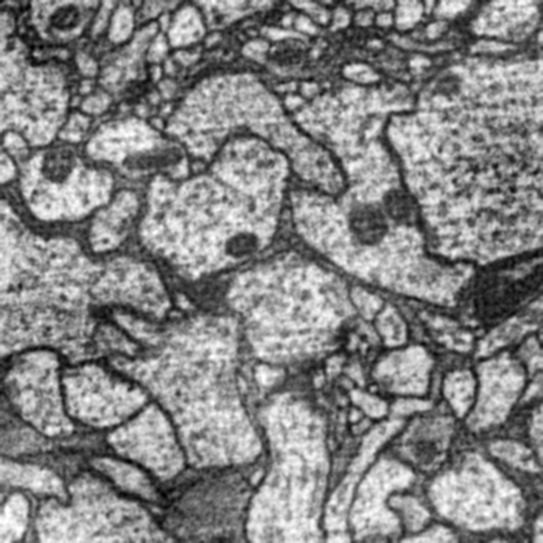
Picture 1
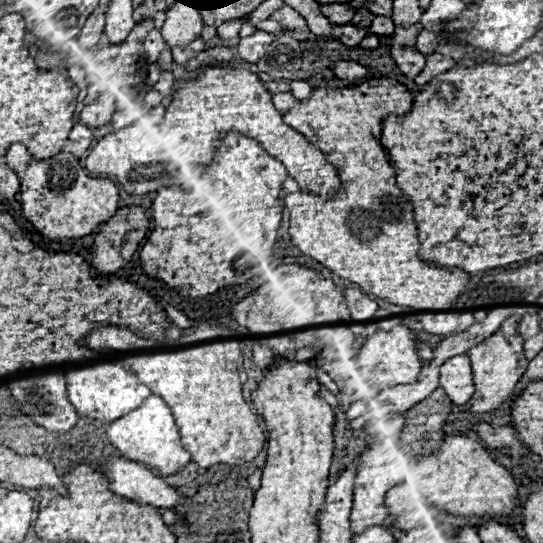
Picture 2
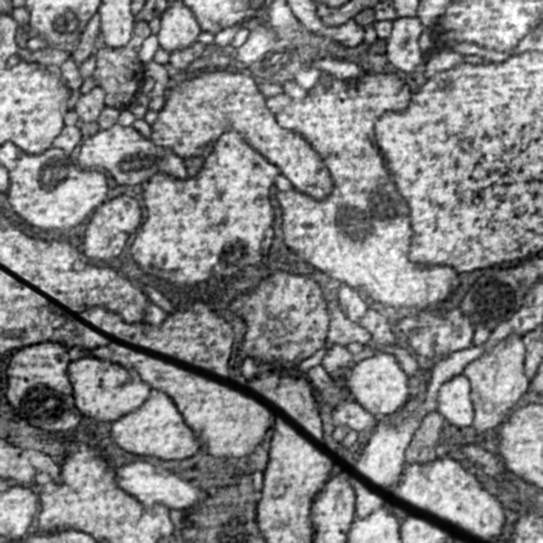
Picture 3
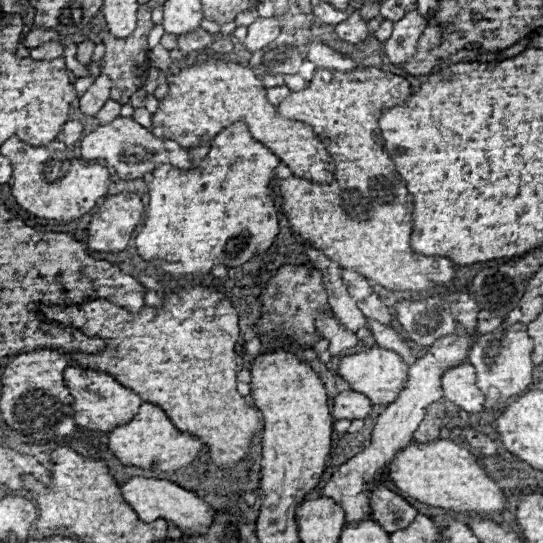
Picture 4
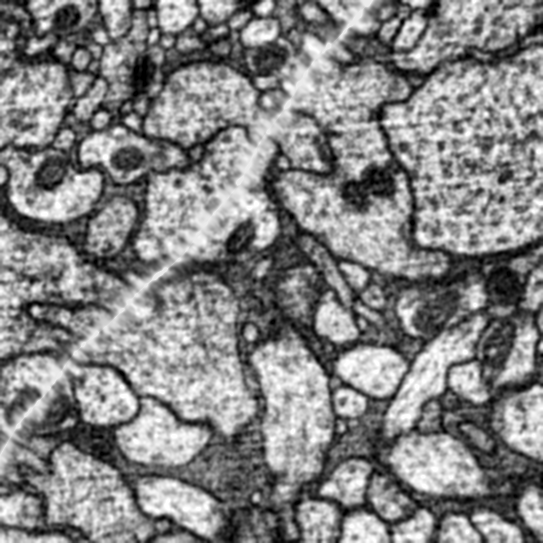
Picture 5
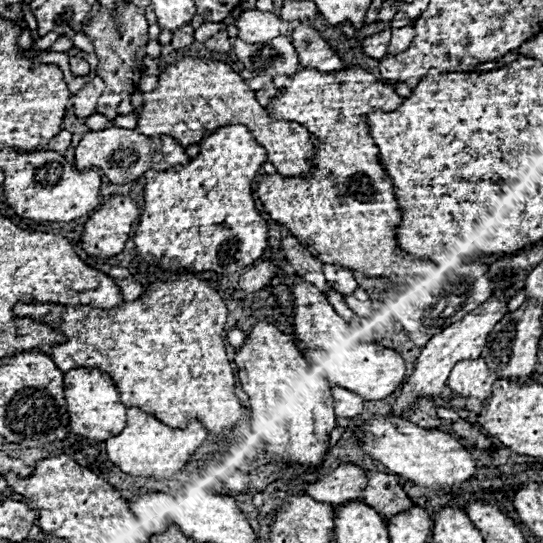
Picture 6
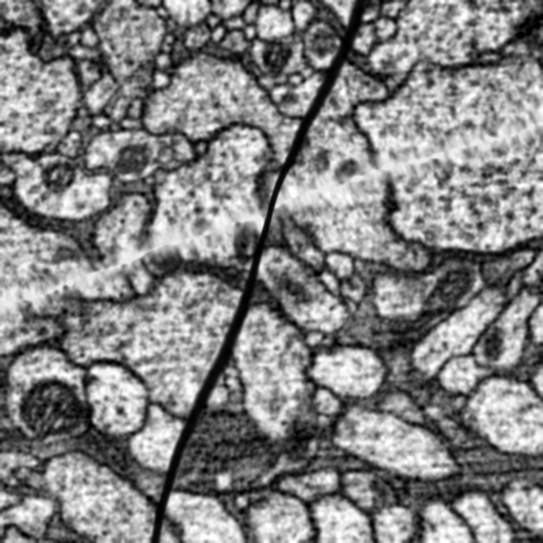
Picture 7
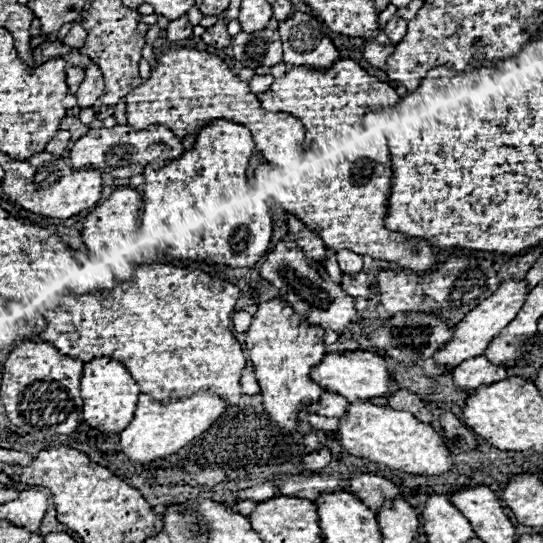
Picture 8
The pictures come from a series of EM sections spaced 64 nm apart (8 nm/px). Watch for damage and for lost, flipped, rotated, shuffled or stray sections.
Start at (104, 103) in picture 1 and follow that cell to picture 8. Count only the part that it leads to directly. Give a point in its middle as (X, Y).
(90, 90)

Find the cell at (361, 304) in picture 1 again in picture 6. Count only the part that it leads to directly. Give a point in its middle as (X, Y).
(339, 278)

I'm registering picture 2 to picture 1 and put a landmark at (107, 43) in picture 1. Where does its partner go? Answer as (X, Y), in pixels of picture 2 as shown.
(104, 44)

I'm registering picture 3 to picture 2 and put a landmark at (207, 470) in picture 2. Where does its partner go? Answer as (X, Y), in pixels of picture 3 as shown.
(211, 462)

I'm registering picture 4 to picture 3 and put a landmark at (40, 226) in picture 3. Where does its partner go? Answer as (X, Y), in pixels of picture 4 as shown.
(45, 218)

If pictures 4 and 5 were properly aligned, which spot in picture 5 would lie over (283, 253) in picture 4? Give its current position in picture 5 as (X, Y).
(287, 248)

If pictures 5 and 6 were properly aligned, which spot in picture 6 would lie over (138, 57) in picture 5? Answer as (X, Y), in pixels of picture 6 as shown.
(136, 57)

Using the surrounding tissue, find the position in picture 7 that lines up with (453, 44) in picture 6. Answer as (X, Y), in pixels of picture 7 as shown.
(443, 36)

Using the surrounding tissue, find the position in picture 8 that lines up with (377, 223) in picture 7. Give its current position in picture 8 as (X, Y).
(386, 224)

